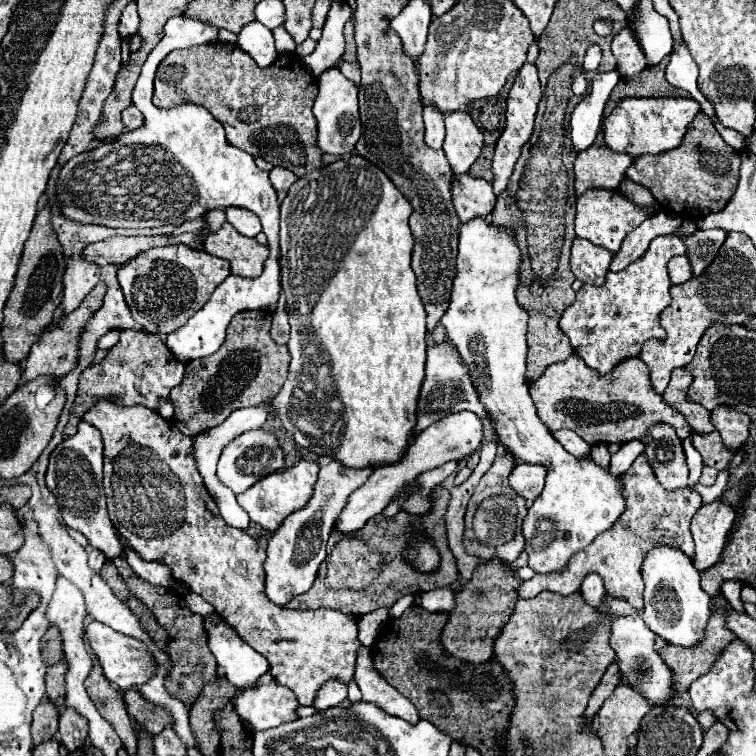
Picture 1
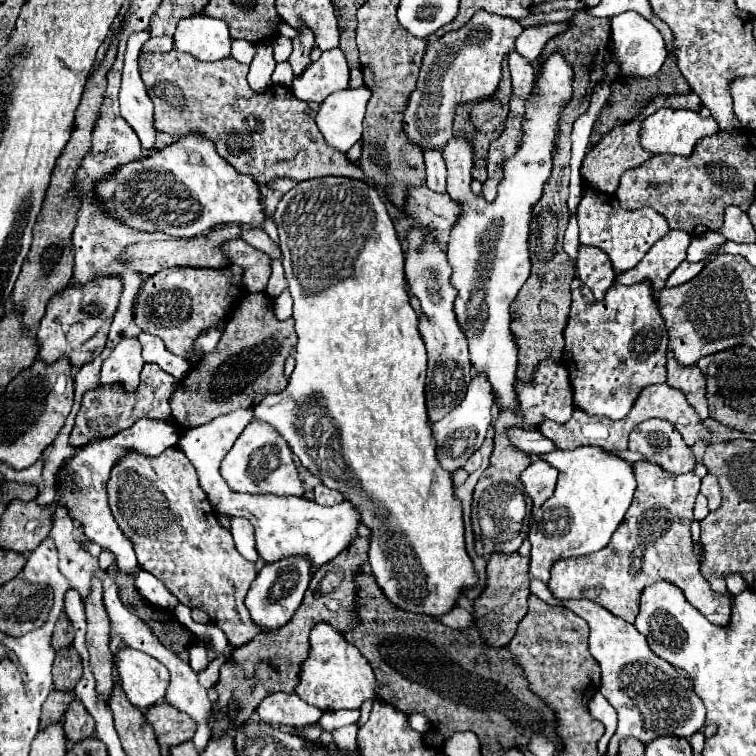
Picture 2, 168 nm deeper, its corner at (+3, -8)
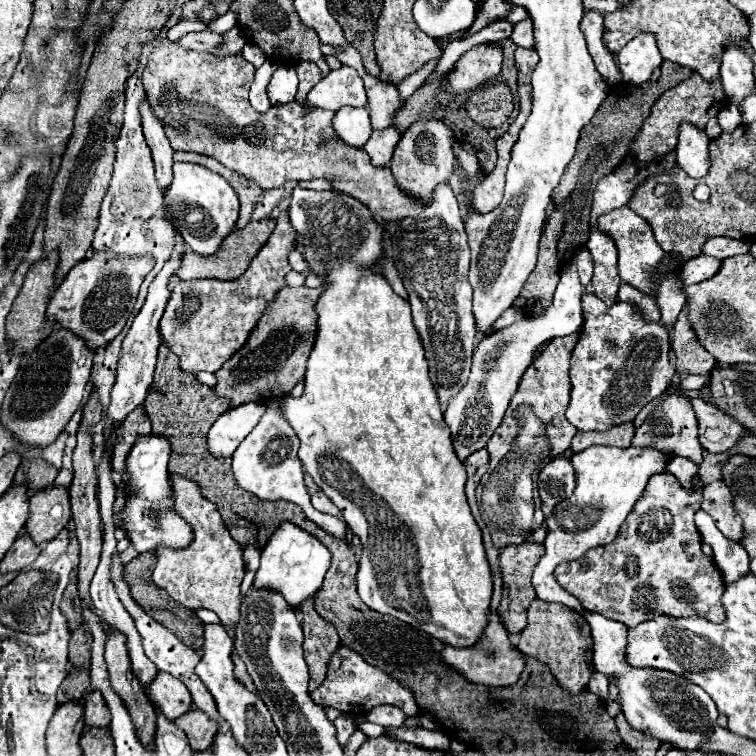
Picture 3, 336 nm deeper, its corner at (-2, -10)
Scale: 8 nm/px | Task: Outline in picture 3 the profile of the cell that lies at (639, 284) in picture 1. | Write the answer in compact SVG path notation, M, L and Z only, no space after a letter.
M589 292L583 294L581 304L585 322L571 354L571 402L567 408L567 420L579 430L609 430L611 426L633 420L649 400L663 394L673 382L675 366L669 358L669 332L663 324L645 320L635 304L617 302L607 308L595 294Z

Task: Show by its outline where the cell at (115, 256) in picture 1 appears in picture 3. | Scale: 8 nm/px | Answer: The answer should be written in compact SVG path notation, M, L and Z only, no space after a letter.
M263 218L263 220L257 220L257 222L251 220L245 228L233 230L221 242L221 248L213 256L197 256L197 252L185 252L185 256L181 258L181 268L177 268L175 276L179 276L181 280L197 280L197 278L235 280L235 278L239 278L247 270L251 258L259 252L261 244L267 242L267 238L271 236L273 228L275 228L275 220L273 218Z

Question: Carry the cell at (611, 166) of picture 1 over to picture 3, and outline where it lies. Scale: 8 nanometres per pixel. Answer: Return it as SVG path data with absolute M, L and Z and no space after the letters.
M693 74L685 82L673 86L671 90L663 92L657 102L653 104L649 116L645 118L641 130L637 132L635 140L629 144L629 158L637 158L641 162L653 162L659 156L669 154L677 146L677 128L681 122L691 122L697 128L705 128L711 116L717 116L717 112L725 106L725 92L721 88L721 80L713 80L711 84L705 82L699 74Z

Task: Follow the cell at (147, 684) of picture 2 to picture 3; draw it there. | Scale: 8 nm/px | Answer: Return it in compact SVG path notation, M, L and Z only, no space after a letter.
M157 672L157 676L143 686L143 690L155 708L161 708L161 714L165 714L169 720L185 714L191 706L191 696L185 684L167 672Z

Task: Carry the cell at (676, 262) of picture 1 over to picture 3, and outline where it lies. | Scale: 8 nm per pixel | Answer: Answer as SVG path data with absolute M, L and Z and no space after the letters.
M697 256L693 260L687 260L679 272L679 278L685 286L689 284L697 284L703 282L707 278L711 278L721 266L721 260L711 258L711 256Z

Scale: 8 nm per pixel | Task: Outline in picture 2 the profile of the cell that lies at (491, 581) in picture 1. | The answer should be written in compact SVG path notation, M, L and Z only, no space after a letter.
M496 552L488 562L488 586L482 596L474 602L476 606L476 626L480 634L484 634L486 642L492 646L506 646L516 634L518 622L528 612L528 596L530 596L530 578L528 578L528 558L514 554Z

